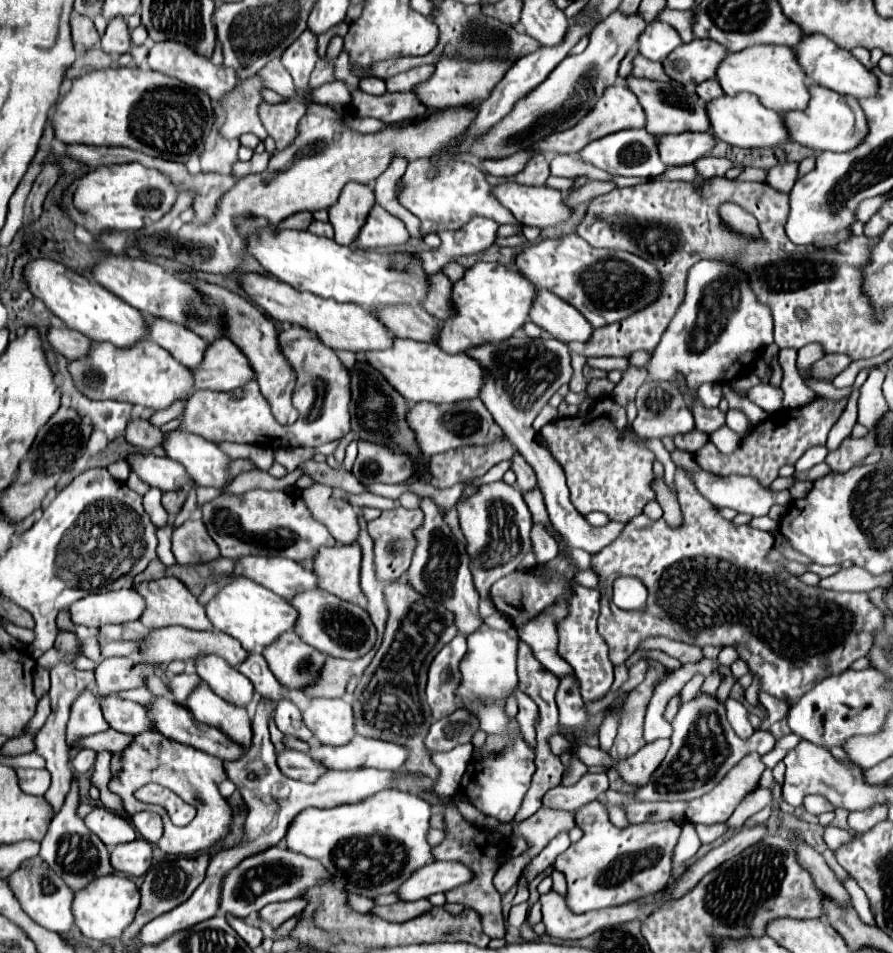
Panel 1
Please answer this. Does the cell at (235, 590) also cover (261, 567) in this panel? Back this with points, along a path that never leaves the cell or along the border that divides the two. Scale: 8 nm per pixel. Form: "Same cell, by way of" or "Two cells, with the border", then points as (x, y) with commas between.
Two cells, with the border (240, 575), (258, 582), (261, 586), (265, 586), (265, 588), (277, 594), (277, 596), (281, 596), (281, 598), (289, 601)

